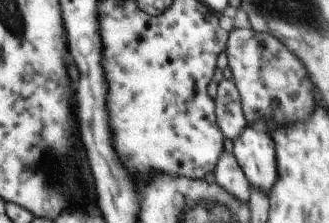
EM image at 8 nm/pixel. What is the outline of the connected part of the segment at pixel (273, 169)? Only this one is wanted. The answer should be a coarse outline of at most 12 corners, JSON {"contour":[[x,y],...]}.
{"contour":[[248,125],[233,153],[253,189],[279,178],[275,139]]}

